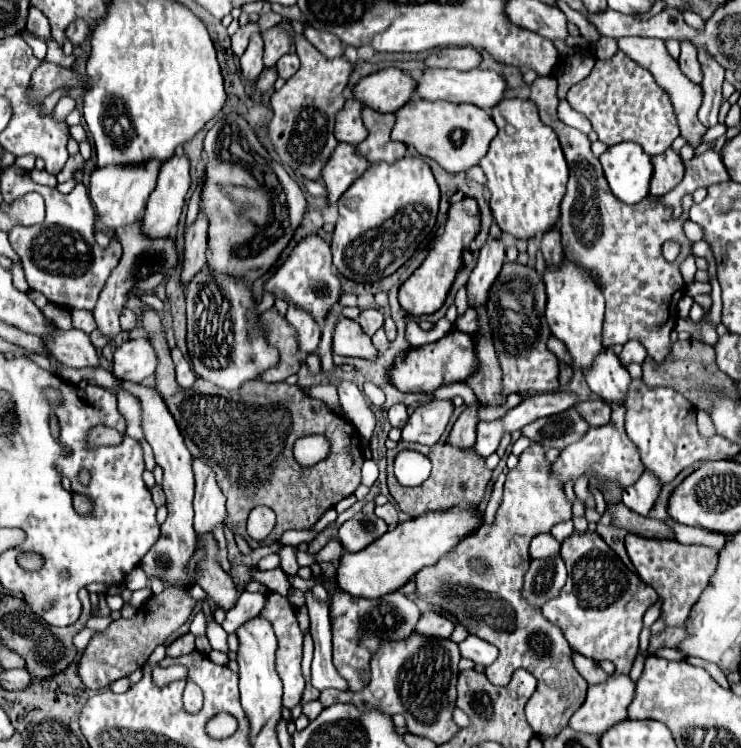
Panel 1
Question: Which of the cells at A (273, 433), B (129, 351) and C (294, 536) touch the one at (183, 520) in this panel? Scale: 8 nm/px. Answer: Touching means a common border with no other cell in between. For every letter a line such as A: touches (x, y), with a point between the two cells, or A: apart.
A: touches (181, 434)
B: touches (130, 382)
C: apart

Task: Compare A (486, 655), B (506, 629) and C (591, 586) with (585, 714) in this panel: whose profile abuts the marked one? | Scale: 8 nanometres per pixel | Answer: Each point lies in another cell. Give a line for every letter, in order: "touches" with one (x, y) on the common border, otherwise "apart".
A: apart
B: touches (580, 706)
C: touches (621, 674)

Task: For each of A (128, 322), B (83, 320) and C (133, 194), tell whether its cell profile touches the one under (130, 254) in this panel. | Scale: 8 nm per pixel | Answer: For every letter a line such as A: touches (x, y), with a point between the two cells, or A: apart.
A: touches (119, 318)
B: touches (94, 319)
C: touches (128, 225)

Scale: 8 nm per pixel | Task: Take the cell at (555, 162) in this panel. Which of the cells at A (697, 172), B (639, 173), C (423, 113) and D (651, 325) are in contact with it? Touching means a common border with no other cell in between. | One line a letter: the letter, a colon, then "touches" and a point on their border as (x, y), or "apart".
A: apart
B: apart
C: touches (494, 136)
D: touches (562, 151)

